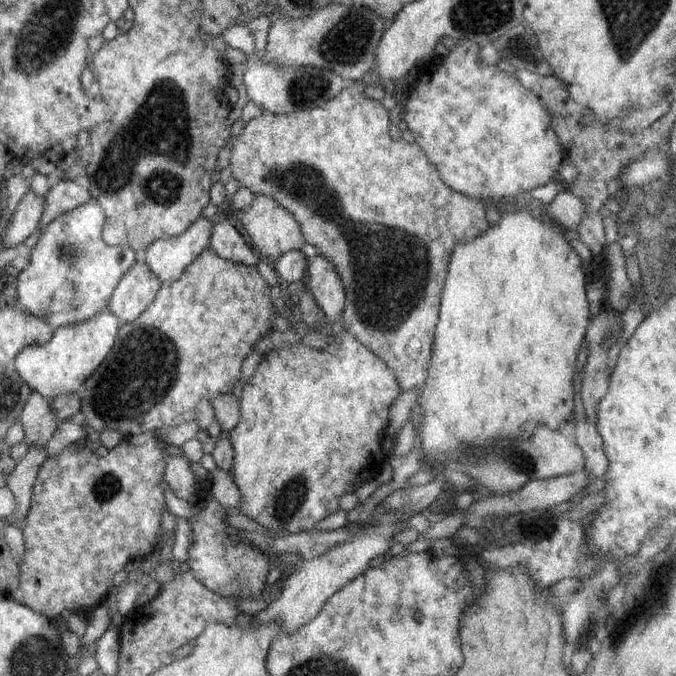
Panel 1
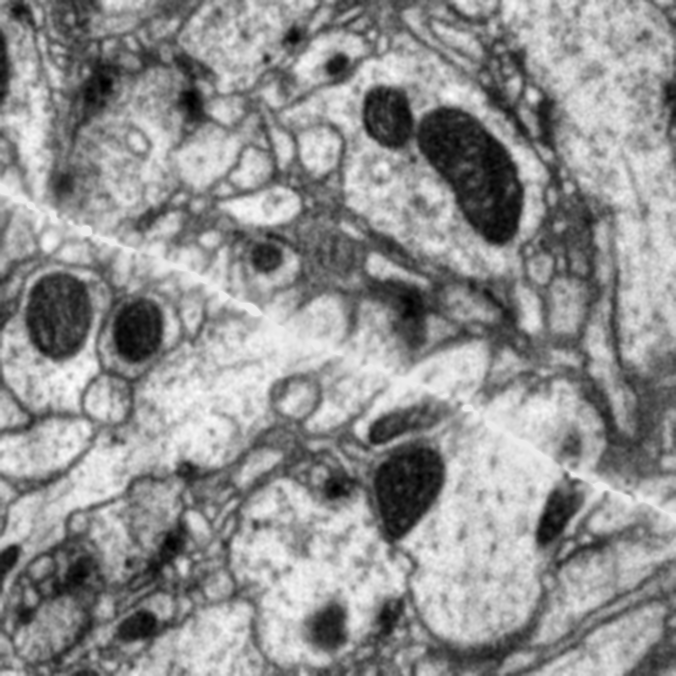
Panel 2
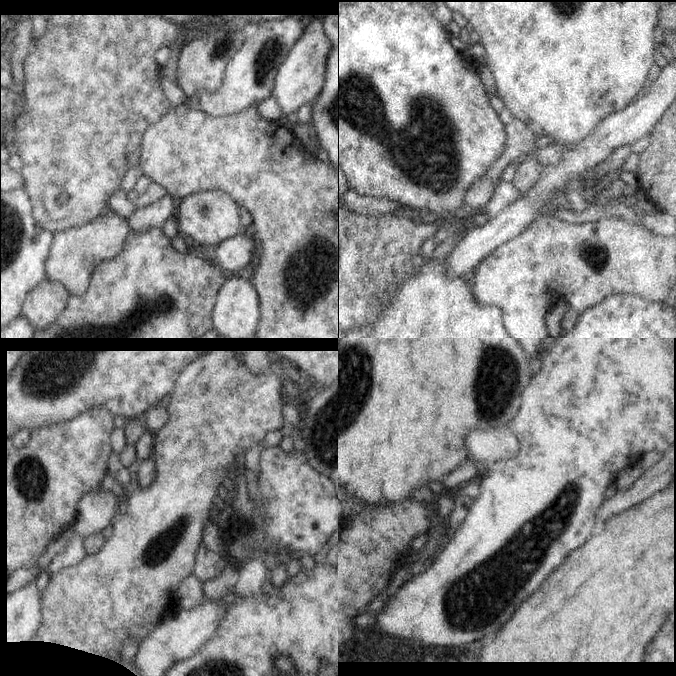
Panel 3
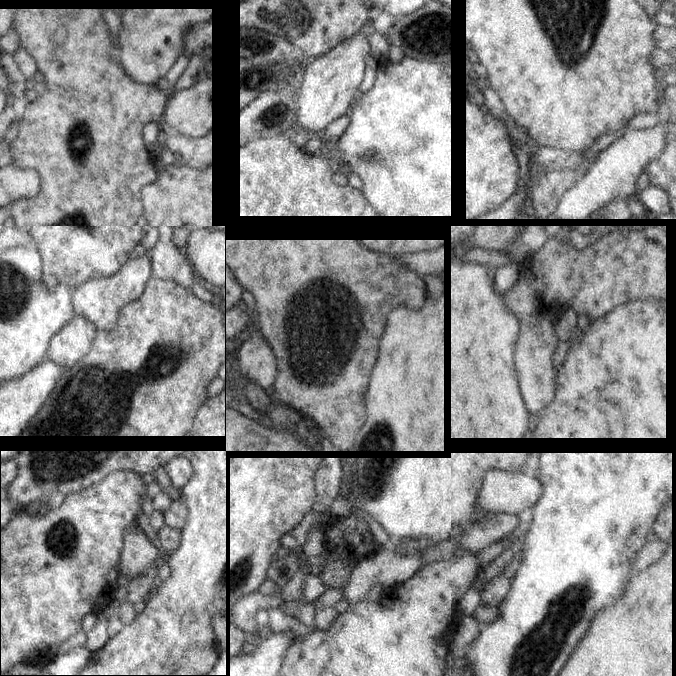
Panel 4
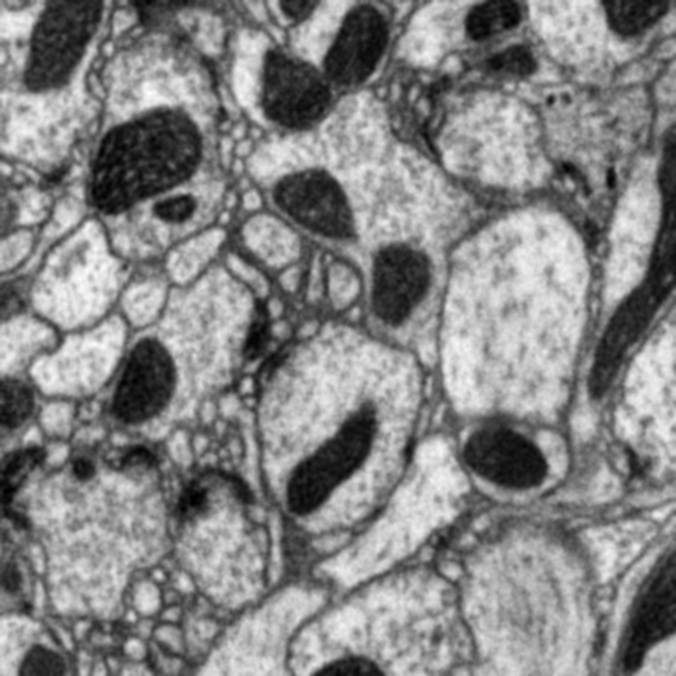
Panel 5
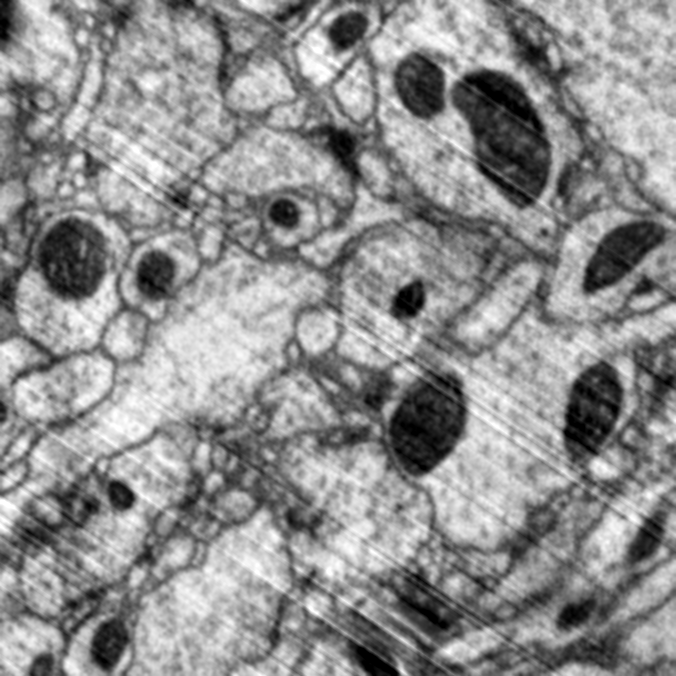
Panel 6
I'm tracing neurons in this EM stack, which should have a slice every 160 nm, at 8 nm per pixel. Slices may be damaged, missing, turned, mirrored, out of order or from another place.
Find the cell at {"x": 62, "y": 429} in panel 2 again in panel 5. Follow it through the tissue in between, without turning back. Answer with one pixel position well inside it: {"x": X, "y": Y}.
{"x": 86, "y": 363}

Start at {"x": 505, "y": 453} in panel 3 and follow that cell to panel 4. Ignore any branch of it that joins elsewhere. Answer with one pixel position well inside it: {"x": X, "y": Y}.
{"x": 502, "y": 493}

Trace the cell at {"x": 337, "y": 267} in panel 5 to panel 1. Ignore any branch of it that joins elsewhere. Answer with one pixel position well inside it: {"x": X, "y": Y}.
{"x": 325, "y": 282}

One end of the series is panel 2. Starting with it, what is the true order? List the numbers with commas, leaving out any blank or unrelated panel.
2, 6, 3, 4, 1, 5

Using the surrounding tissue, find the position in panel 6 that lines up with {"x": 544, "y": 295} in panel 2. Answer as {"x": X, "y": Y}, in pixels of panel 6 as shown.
{"x": 578, "y": 252}

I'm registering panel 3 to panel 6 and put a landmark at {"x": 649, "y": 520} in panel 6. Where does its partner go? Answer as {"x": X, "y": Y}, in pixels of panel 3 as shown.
{"x": 553, "y": 518}

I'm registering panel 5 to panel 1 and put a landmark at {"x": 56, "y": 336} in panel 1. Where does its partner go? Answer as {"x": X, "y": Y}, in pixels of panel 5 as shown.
{"x": 69, "y": 357}

